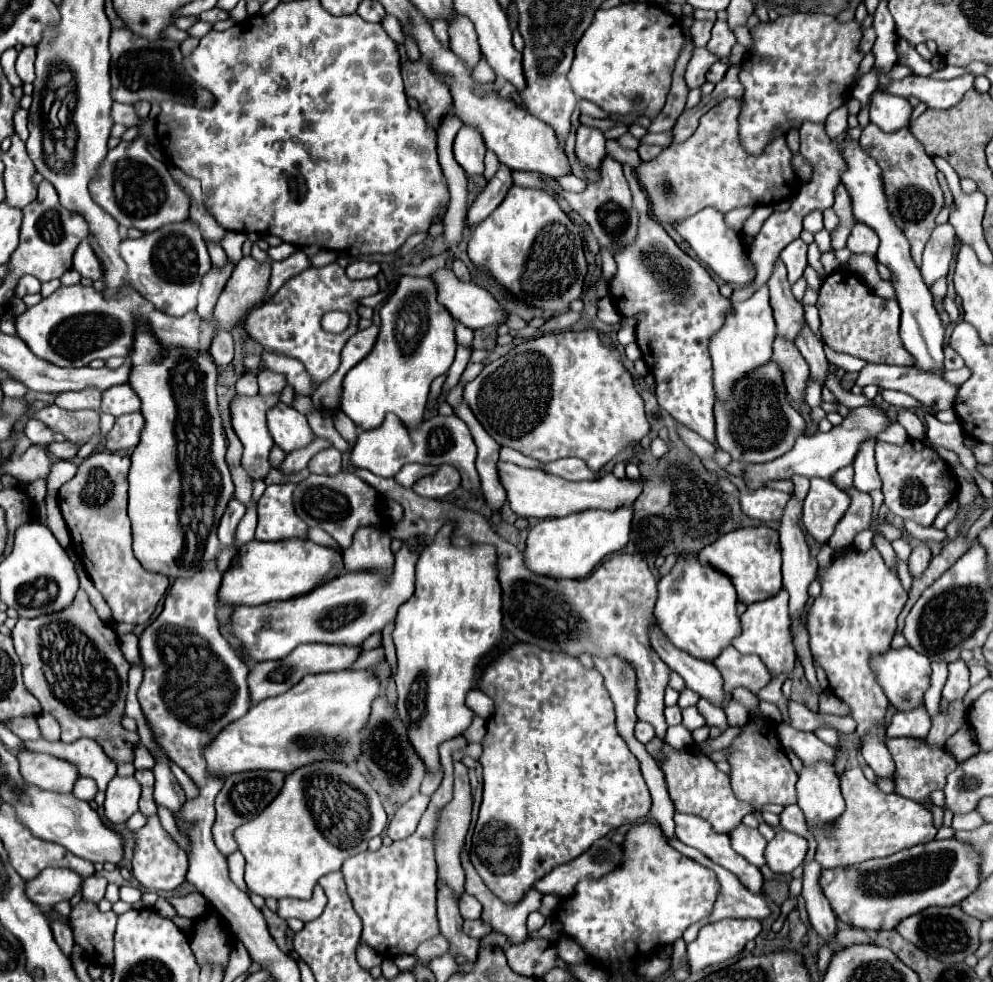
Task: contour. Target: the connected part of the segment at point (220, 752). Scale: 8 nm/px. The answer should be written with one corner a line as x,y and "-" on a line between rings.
367,669
307,675
289,691
263,699
241,719
227,725
203,753
207,773
223,779
251,769
291,773
321,759
339,759
355,767
355,759
361,755
359,731
365,725
377,695
379,683

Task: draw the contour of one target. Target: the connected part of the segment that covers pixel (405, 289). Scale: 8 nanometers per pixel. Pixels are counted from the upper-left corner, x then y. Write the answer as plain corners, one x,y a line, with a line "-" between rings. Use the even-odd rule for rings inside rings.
403,275
397,281
395,293
387,299
387,303
379,311
381,315
381,331
375,341
375,349
343,379
343,413
355,421
355,425
363,431
375,429
383,423
387,413
395,413
407,427
417,427
423,421
429,385
435,377
445,375
455,361
455,319
447,309
437,301
437,285
433,277
415,277

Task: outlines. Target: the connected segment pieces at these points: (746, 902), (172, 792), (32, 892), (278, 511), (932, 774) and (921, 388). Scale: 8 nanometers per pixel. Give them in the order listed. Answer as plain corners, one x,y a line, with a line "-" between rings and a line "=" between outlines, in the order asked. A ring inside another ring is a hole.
667,837
667,840
670,845
673,845
673,847
679,851
679,853
683,853
683,855
691,857
693,861
701,863
703,867
711,869
711,871
715,873
715,877
717,877
719,885
721,885
719,897
717,897
717,901
715,901
715,905
713,905
713,913
711,913
709,917
705,917
703,921
699,921
699,923
695,923
695,925
691,925
691,927
683,933
683,941
685,941
685,943
691,943
703,925
713,923
713,921
719,921
719,919
725,919
725,917
737,917
737,919
747,919
747,917
753,917
753,919
765,919
765,917
769,917
769,913
771,913
771,911
769,911
769,907
767,907
767,903
765,903
763,895
755,895
755,893
751,893
747,887
743,887
743,885
741,885
741,881
739,881
733,873
729,873
727,869
723,869
721,865
715,865
709,857
703,857
703,853
699,853
697,849
691,849
691,847
683,845
683,843
681,843
678,839
669,839
=
151,729
153,735
153,743
155,743
155,793
153,799
157,805
167,807
171,813
179,813
181,807
185,805
185,793
181,789
181,785
177,783
175,775
169,769
169,757
163,751
163,745
159,743
159,737
155,737
155,731
=
45,869
35,881
25,883
25,893
39,907
53,907
63,899
71,899
83,879
71,869
=
293,483
269,485
259,499
259,525
257,541
281,541
281,539
307,539
309,527
297,517
293,507
=
901,737
901,739
889,739
887,741
889,753
895,759
895,793
913,799
921,803
925,809
931,807
931,793
945,787
947,775
957,767
955,757
945,751
945,745
927,745
927,739
913,739
913,737
=
867,363
859,371
857,385
877,385
881,389
903,391
927,407
933,409
951,409
955,397
959,395
959,385
947,383
941,375
931,375
917,371
915,367
895,367
895,365
877,365

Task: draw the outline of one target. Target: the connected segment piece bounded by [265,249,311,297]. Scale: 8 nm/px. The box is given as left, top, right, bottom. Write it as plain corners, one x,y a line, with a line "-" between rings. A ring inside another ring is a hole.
298,249
289,255
287,259
283,261
273,261
273,273
271,273
271,285
269,285
269,291
265,297
273,297
277,293
277,289
291,277
299,275
303,269
311,267
311,261
309,257
305,255
302,249

